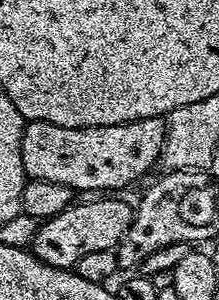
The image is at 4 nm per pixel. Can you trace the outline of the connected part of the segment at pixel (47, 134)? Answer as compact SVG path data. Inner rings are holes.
M143 118L126 124L66 128L49 122L29 121L22 136L22 164L29 179L50 180L54 184L66 184L73 192L120 192L123 186L136 182L155 162L161 161L164 152L166 126L159 118Z

